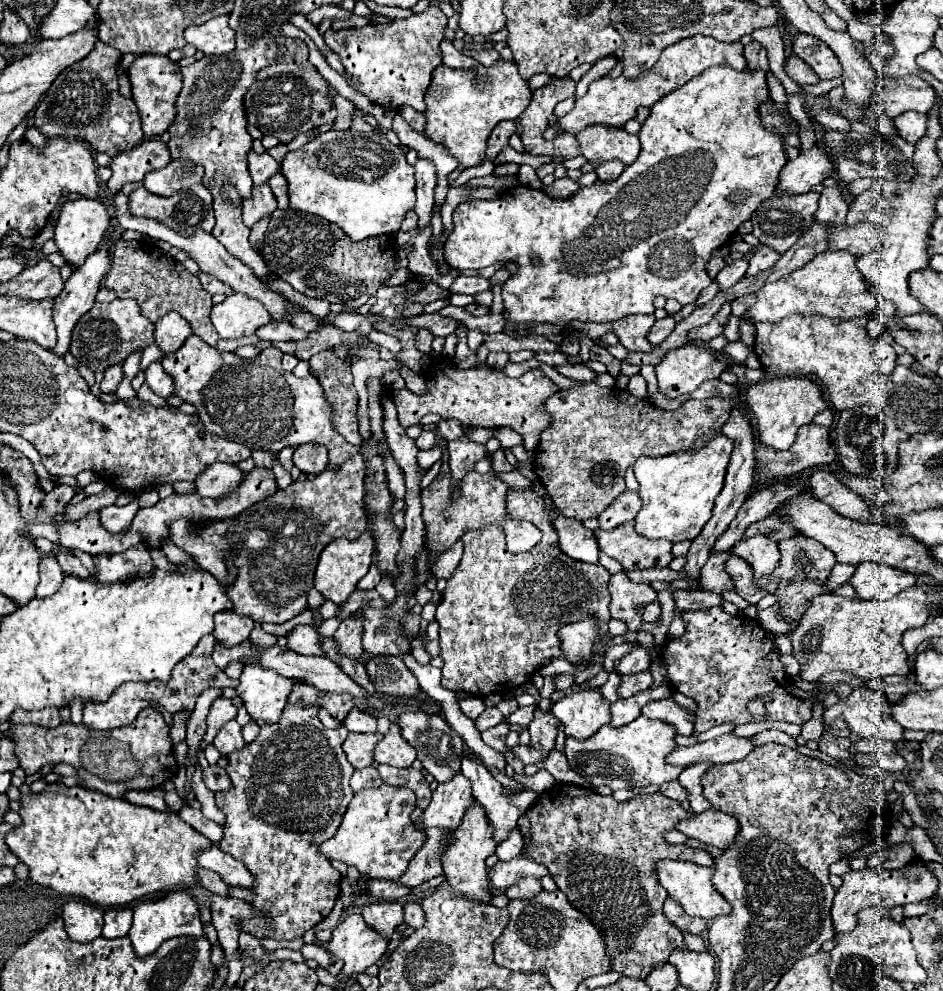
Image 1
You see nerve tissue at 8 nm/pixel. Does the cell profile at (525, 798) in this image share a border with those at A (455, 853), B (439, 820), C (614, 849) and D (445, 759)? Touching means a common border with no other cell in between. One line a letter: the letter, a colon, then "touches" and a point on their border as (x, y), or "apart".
A: touches (487, 819)
B: touches (470, 784)
C: touches (532, 803)
D: touches (460, 764)

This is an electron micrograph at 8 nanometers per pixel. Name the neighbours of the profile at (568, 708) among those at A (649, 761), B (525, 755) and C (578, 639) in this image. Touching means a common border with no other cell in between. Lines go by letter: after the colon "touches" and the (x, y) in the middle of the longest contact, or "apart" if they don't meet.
A: touches (589, 736)
B: apart
C: apart

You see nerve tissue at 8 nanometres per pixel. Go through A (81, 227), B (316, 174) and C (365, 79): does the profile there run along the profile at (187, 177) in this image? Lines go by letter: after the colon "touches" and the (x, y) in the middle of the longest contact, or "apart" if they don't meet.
A: apart
B: apart
C: apart

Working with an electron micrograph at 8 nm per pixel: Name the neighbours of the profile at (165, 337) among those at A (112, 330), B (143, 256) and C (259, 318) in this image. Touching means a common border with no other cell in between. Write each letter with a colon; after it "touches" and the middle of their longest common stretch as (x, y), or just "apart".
A: touches (154, 332)
B: touches (182, 316)
C: apart

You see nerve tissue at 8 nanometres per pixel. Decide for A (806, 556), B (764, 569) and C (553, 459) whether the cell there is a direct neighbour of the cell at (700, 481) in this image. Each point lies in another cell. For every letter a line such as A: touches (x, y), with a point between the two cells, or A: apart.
A: apart
B: apart
C: touches (676, 452)

